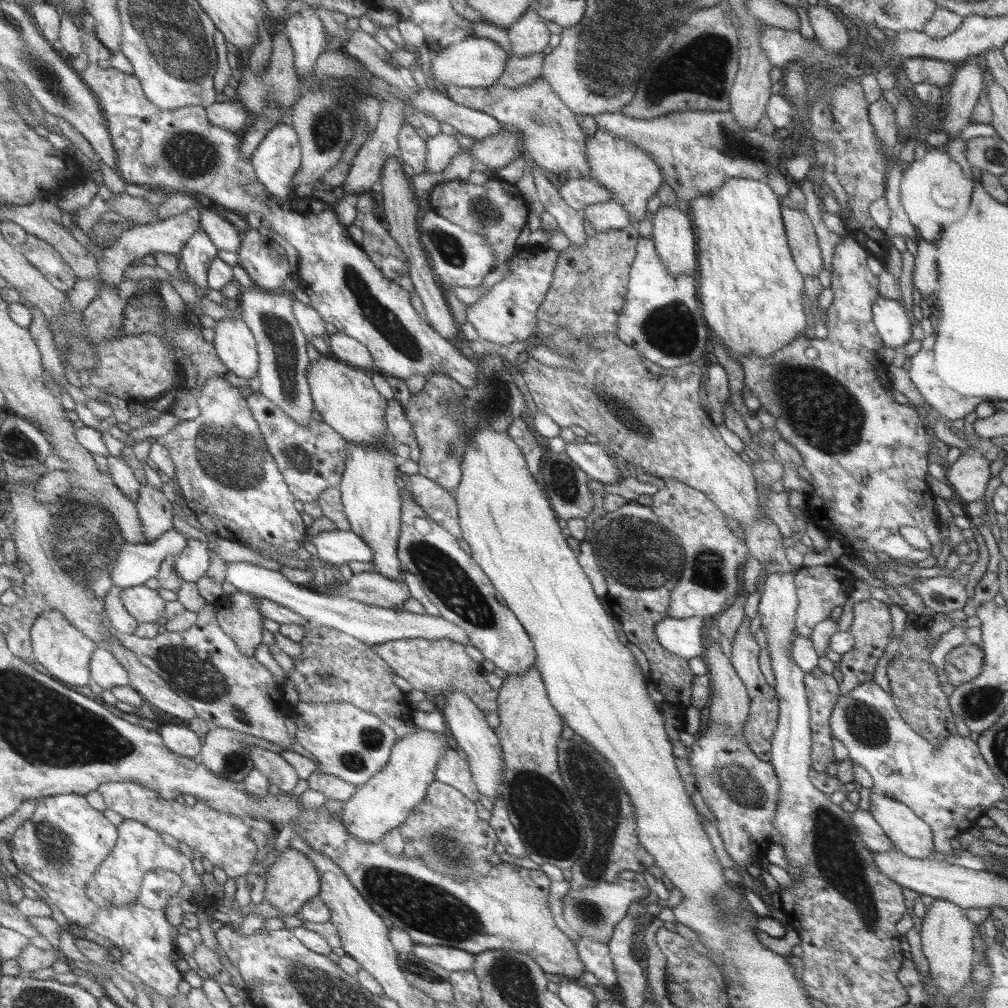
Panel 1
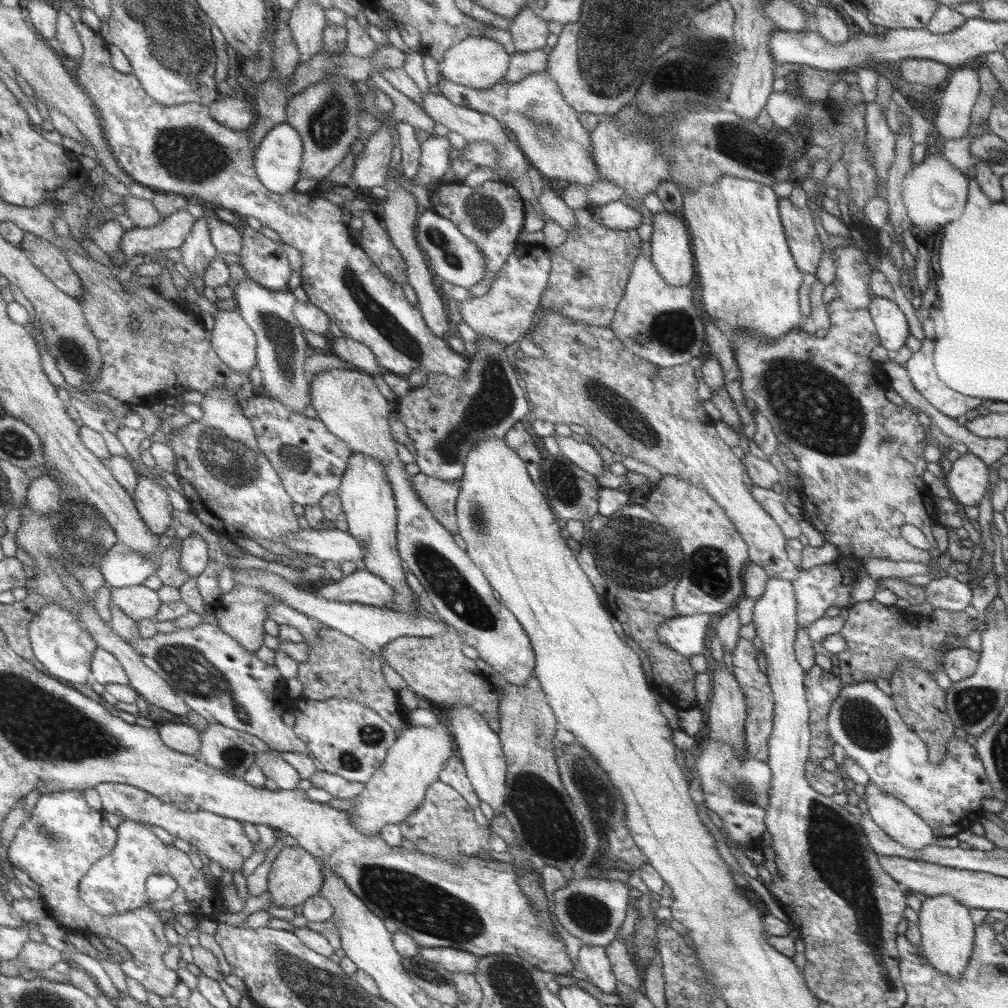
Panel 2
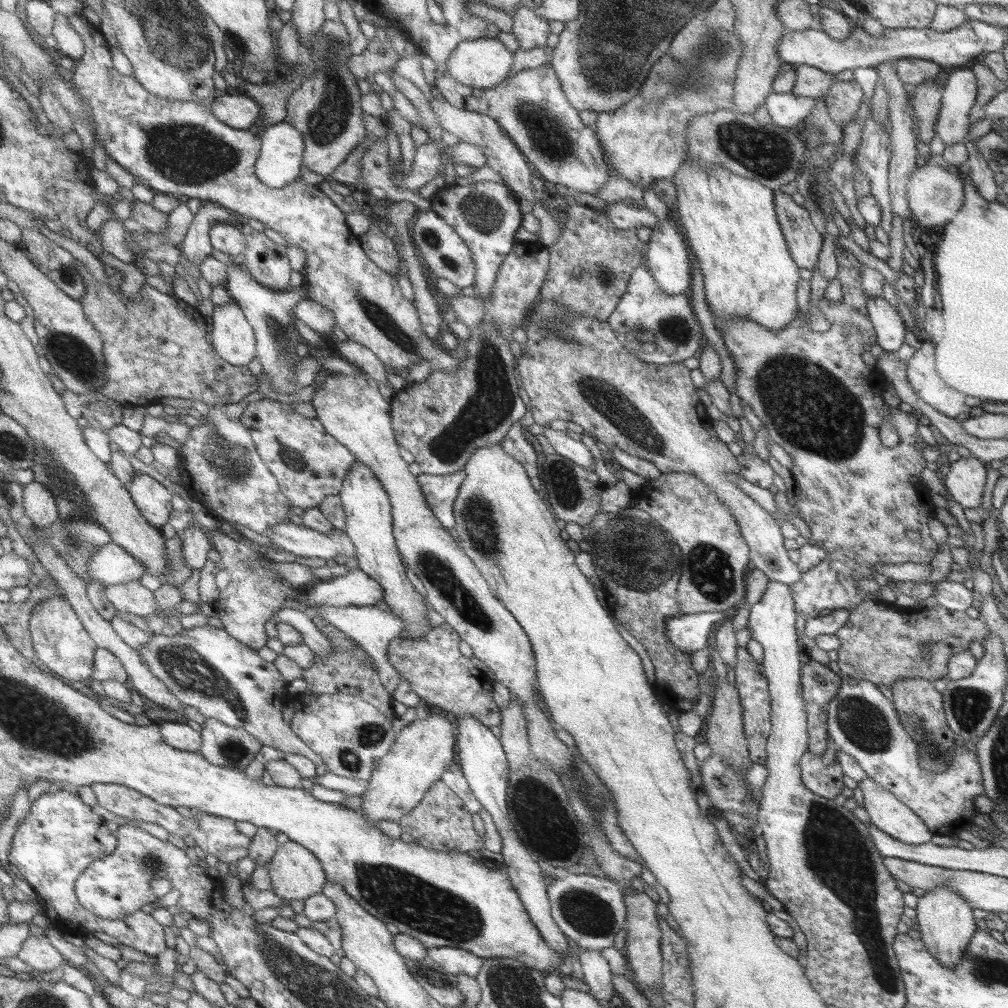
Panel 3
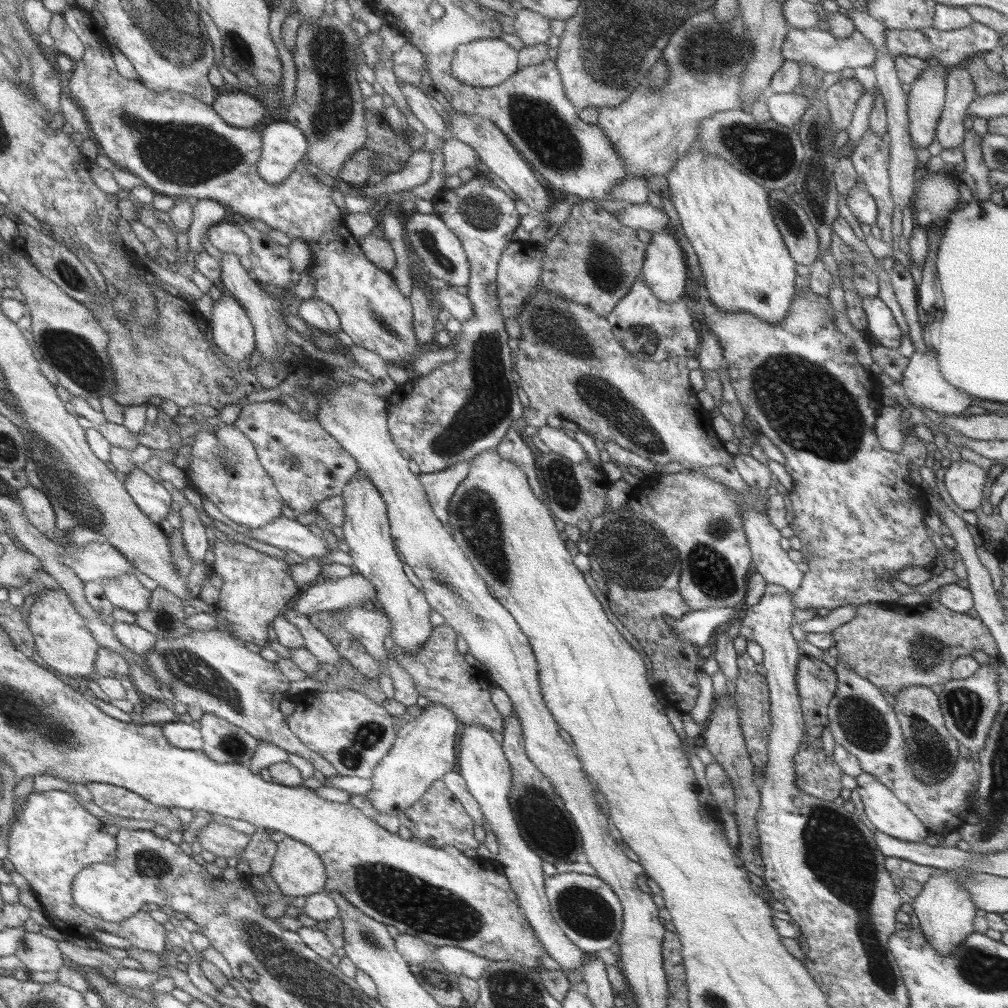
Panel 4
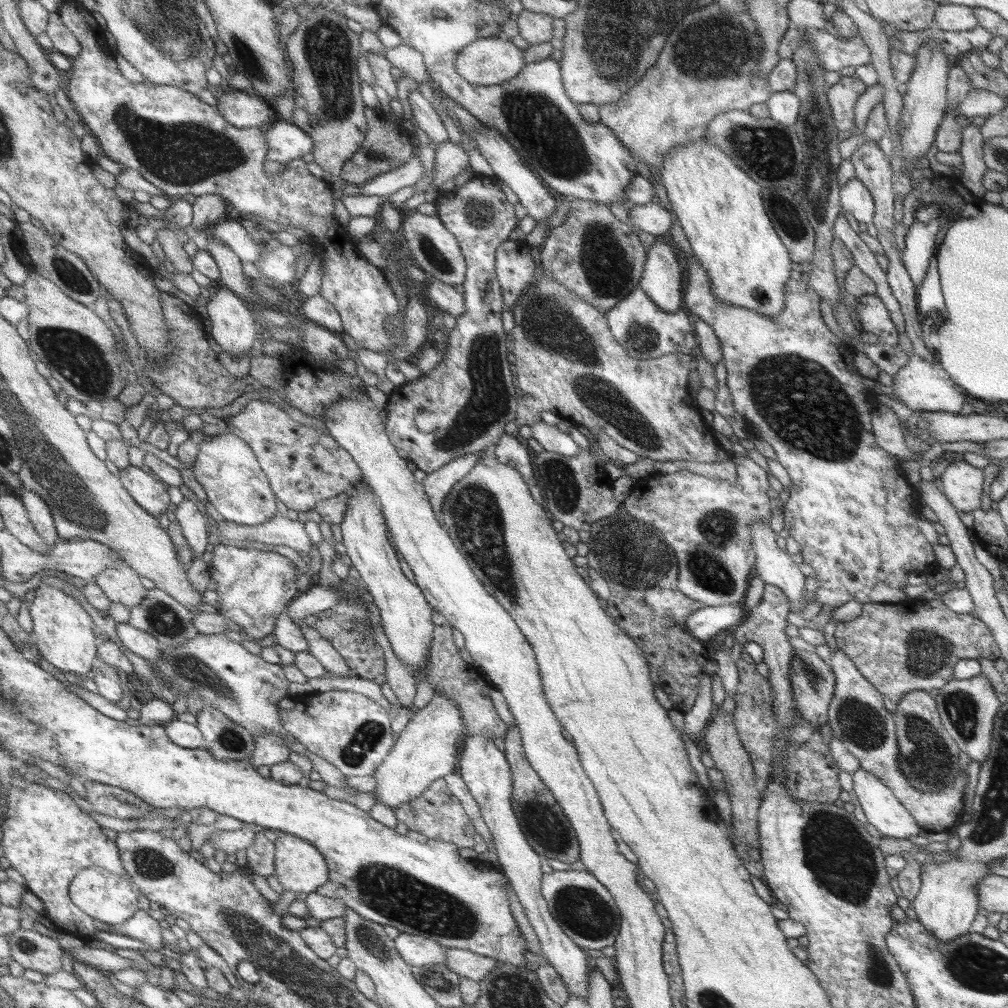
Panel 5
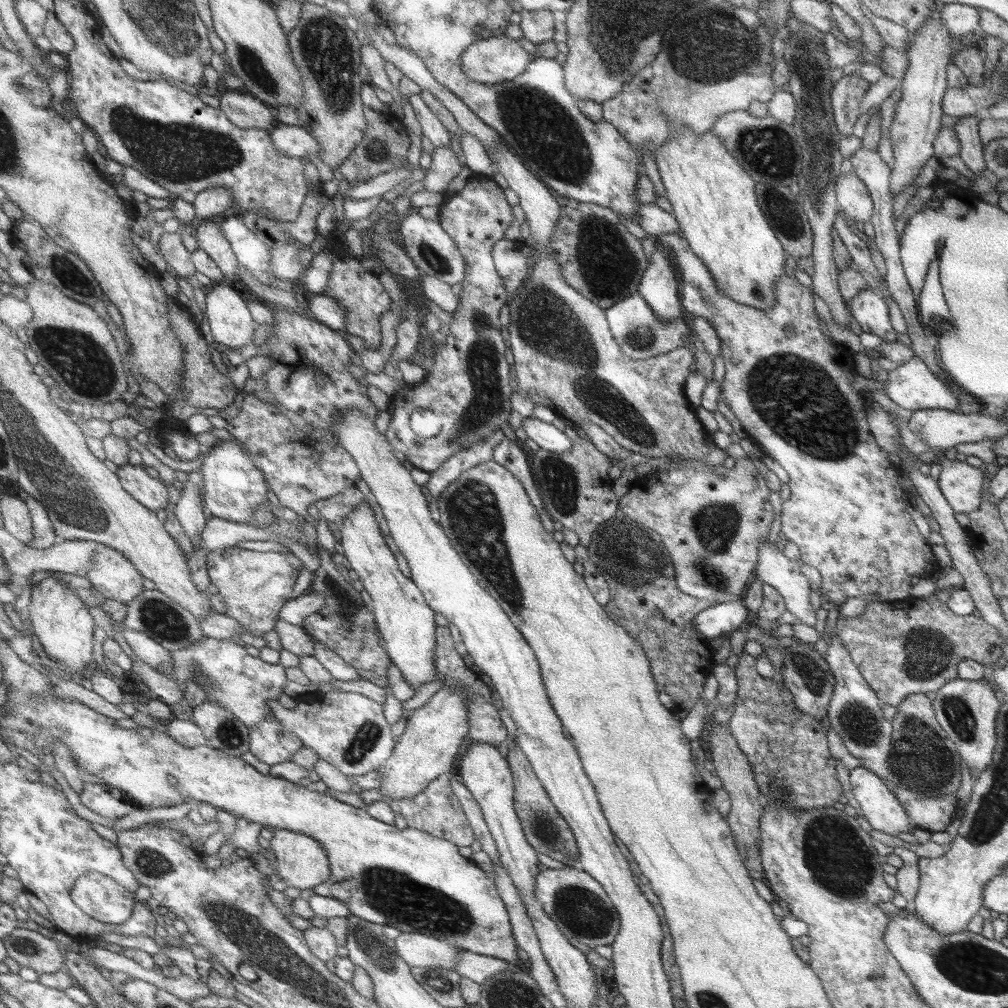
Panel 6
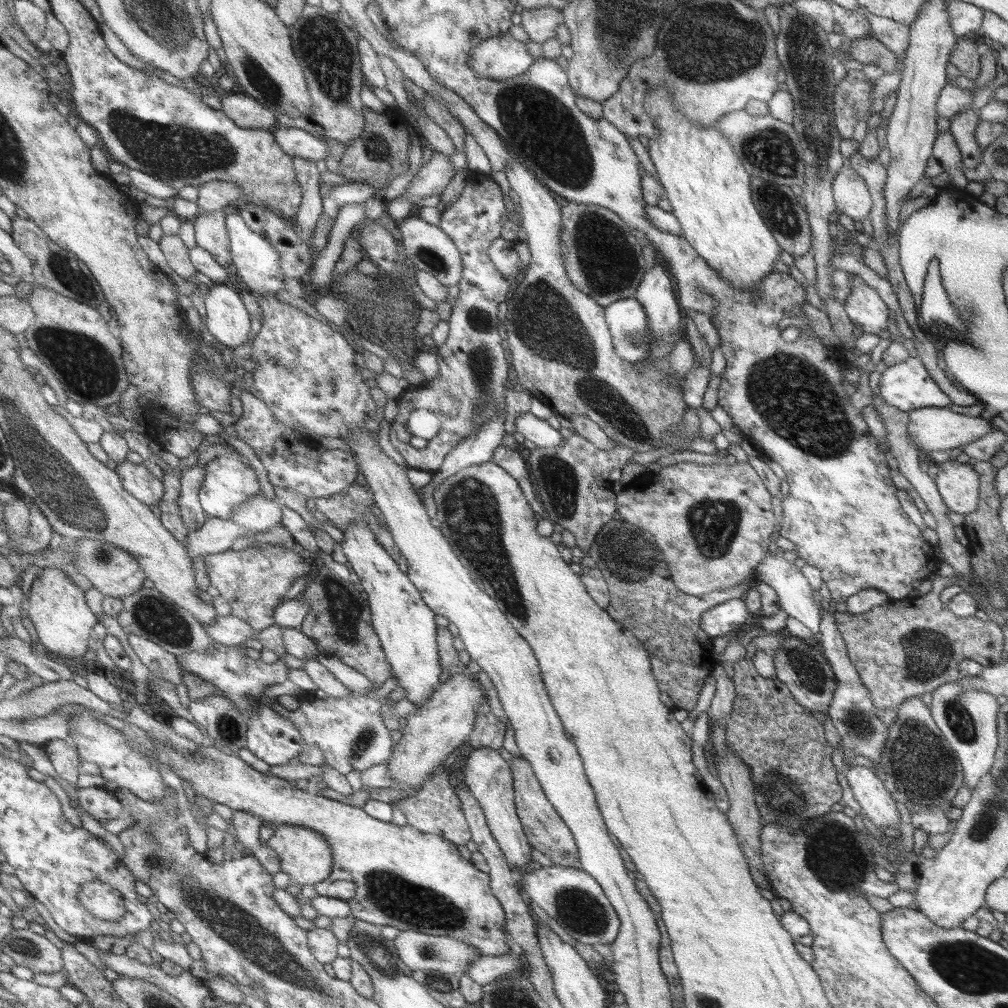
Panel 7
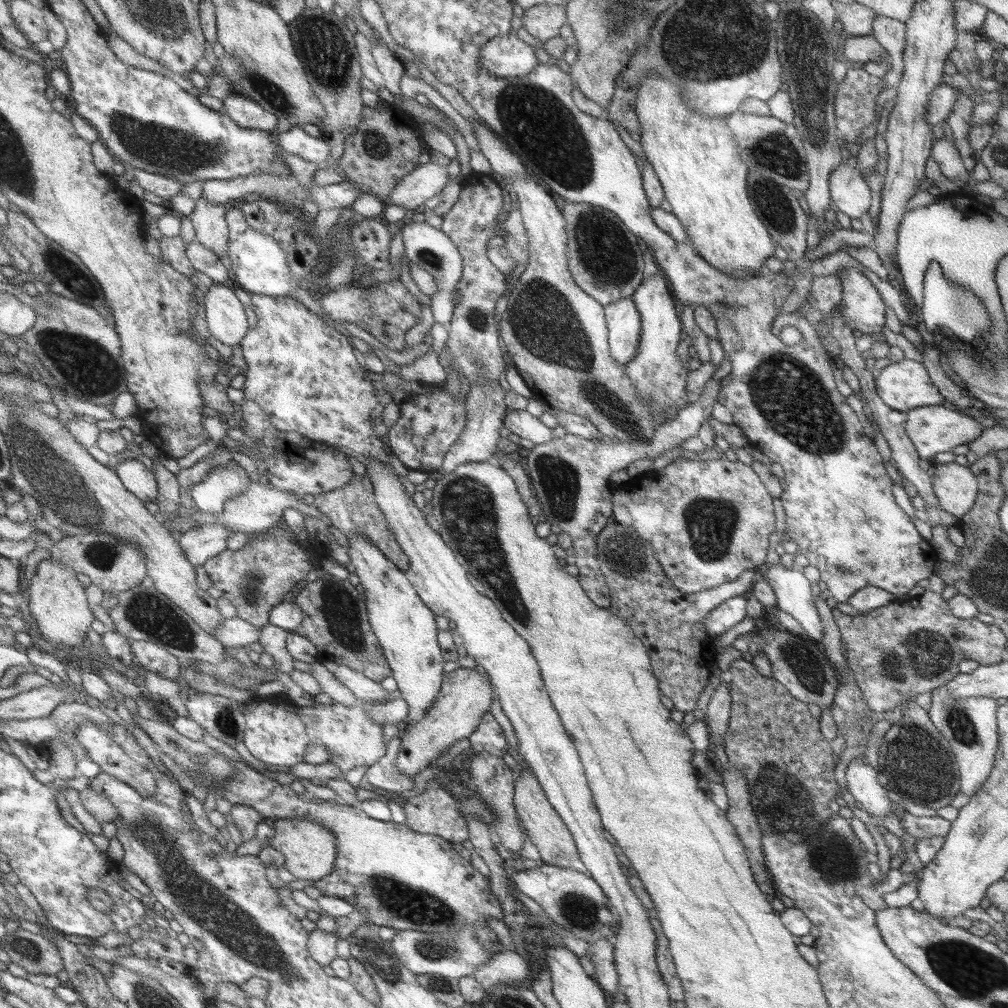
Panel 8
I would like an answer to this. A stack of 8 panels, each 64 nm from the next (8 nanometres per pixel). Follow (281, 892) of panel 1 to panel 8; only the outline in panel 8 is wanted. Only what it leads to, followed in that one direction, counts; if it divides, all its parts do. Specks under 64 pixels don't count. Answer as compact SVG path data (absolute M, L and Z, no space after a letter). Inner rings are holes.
M282 818L270 822L275 831L268 843L285 857L285 868L297 879L321 880L334 870L337 856L336 835L324 823L314 822L311 818Z

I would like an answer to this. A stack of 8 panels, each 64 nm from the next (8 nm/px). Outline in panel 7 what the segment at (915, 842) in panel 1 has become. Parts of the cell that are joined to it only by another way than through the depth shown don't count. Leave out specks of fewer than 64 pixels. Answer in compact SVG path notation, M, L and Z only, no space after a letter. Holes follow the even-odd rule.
M849 766L844 774L860 812L880 831L884 828L898 828L899 812L895 800L884 787L873 768Z

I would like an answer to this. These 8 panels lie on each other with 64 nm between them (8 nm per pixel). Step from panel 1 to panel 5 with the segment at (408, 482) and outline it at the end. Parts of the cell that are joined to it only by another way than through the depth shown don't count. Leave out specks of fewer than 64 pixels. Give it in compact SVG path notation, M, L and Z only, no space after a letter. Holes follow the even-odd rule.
M482 450L477 454L466 454L452 460L439 470L426 473L422 482L437 514L442 514L446 498L452 492L453 487L473 470L475 461L485 452L490 452L490 450Z

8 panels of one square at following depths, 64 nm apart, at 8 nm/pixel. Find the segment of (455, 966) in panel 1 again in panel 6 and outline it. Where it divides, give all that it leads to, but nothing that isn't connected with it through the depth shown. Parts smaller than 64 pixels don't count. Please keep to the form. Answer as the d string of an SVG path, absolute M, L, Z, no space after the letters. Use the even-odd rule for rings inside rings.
M464 950L460 954L460 961L456 964L456 971L473 980L477 984L481 984L482 980L493 976L493 973L504 969L509 963L498 958L491 958L489 956L481 956L473 954L473 952Z

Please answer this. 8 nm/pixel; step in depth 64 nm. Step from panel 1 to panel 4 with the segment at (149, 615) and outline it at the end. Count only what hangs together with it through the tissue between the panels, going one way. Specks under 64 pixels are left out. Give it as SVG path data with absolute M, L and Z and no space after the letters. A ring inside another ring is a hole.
M133 572L119 578L106 578L100 583L104 588L104 596L116 608L123 608L135 615L149 610L152 592L139 582Z

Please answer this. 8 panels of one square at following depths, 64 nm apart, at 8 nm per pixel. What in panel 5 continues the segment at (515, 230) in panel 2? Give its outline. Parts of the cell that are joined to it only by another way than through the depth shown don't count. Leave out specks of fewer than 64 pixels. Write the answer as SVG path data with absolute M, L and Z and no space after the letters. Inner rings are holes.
M476 175L470 182L461 188L455 188L444 192L440 200L437 200L438 217L446 227L457 237L465 258L468 261L468 274L463 284L467 312L457 317L456 325L447 331L441 350L444 358L431 371L423 375L423 378L407 381L396 386L394 391L387 396L385 404L386 429L396 447L405 454L423 472L430 473L443 468L449 462L465 456L477 454L482 450L490 450L490 453L501 464L506 464L517 470L527 485L535 502L539 502L539 487L537 486L534 472L529 462L527 446L519 443L515 437L503 434L505 422L515 419L515 388L511 384L511 372L507 362L507 346L505 346L505 332L501 328L501 307L503 295L499 284L495 281L494 258L495 248L507 240L509 232L515 228L517 220L513 216L513 206L505 202L503 192L491 182L491 180L479 180ZM423 412L431 412L439 419L439 426L430 433L423 432L415 426L417 415Z

